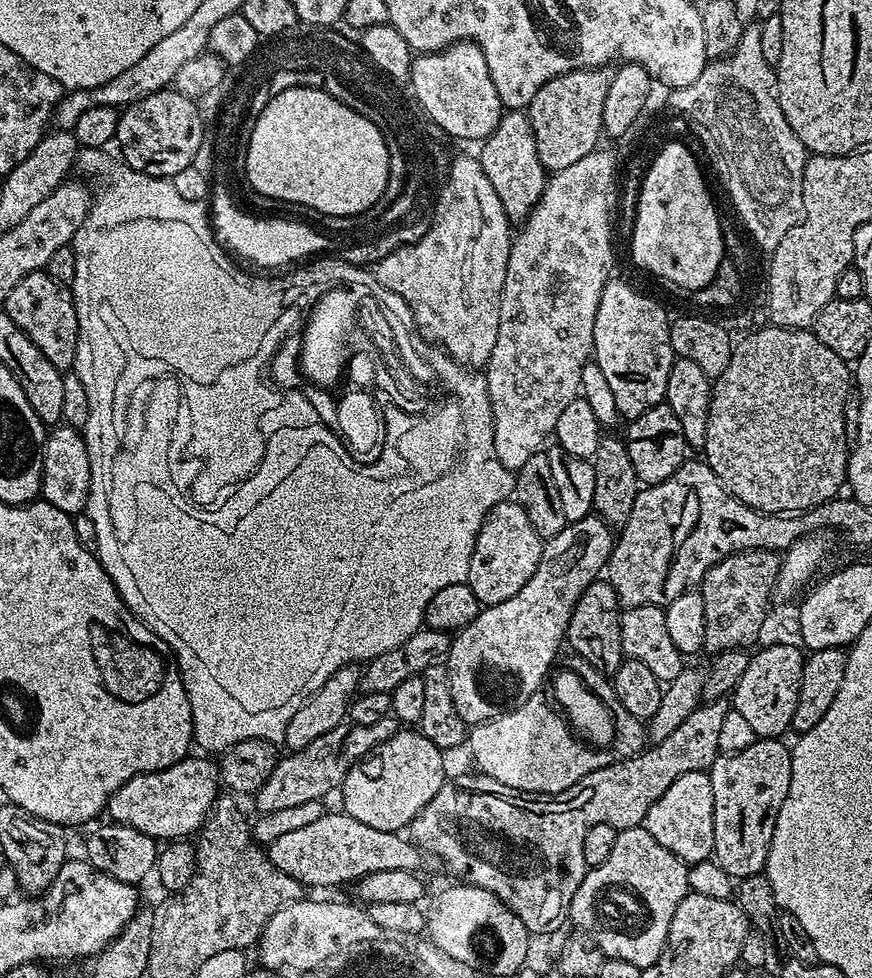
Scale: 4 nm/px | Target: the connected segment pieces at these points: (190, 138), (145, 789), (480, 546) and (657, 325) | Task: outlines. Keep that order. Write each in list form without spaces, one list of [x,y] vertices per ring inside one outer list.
[[[175,90],[155,92],[138,102],[128,105],[120,112],[117,124],[115,147],[120,147],[118,156],[125,164],[142,174],[170,178],[178,170],[186,170],[197,163],[200,147],[205,147],[204,120],[200,108],[191,96]]]
[[[189,754],[174,766],[130,778],[108,799],[107,819],[142,830],[142,834],[153,836],[158,842],[179,841],[199,833],[222,788],[219,767],[211,764],[207,755],[199,755]]]
[[[509,498],[486,514],[474,542],[474,554],[470,554],[466,582],[470,590],[474,590],[474,598],[478,598],[481,606],[506,602],[506,598],[514,598],[514,594],[518,594],[518,590],[530,582],[543,554],[544,544],[534,526],[530,526],[526,510],[522,510],[515,499]]]
[[[610,278],[606,282],[606,286],[602,290],[602,298],[598,298],[598,314],[594,318],[594,342],[592,343],[592,351],[594,353],[594,363],[602,370],[602,375],[606,378],[606,383],[610,385],[610,391],[614,393],[614,402],[618,402],[618,410],[621,417],[631,418],[634,416],[641,416],[646,410],[650,410],[654,406],[665,403],[666,400],[666,386],[670,382],[670,370],[672,369],[672,362],[674,353],[670,346],[670,330],[668,329],[670,323],[670,315],[656,300],[651,300],[644,292],[639,292],[636,288],[631,288],[624,280],[616,280],[617,278]]]

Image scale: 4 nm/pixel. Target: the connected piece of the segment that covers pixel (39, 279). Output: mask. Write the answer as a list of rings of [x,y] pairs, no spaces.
[[[41,270],[34,274],[26,274],[14,290],[2,302],[2,310],[10,314],[10,319],[42,350],[45,356],[59,372],[67,373],[76,362],[76,347],[78,346],[78,314],[74,306],[71,287],[59,284]]]

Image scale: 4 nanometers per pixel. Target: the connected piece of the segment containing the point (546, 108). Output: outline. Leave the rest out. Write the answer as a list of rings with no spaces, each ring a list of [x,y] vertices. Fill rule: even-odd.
[[[607,67],[579,68],[550,78],[550,82],[543,84],[538,94],[534,94],[534,98],[528,103],[526,115],[532,127],[536,153],[549,173],[566,170],[566,166],[574,166],[574,162],[586,158],[586,154],[597,151],[599,144],[596,143],[602,140],[602,105],[606,102],[611,81],[612,72]]]

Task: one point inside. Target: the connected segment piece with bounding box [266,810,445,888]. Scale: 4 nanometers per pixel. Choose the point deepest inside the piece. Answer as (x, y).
(334, 849)

